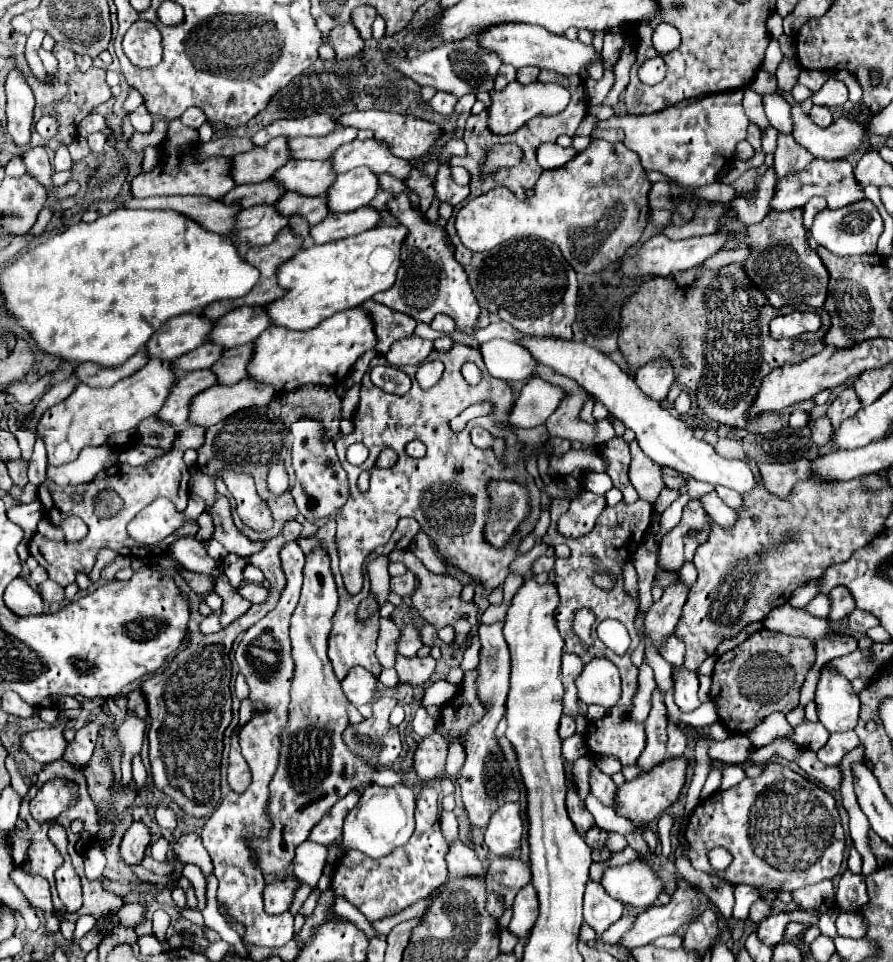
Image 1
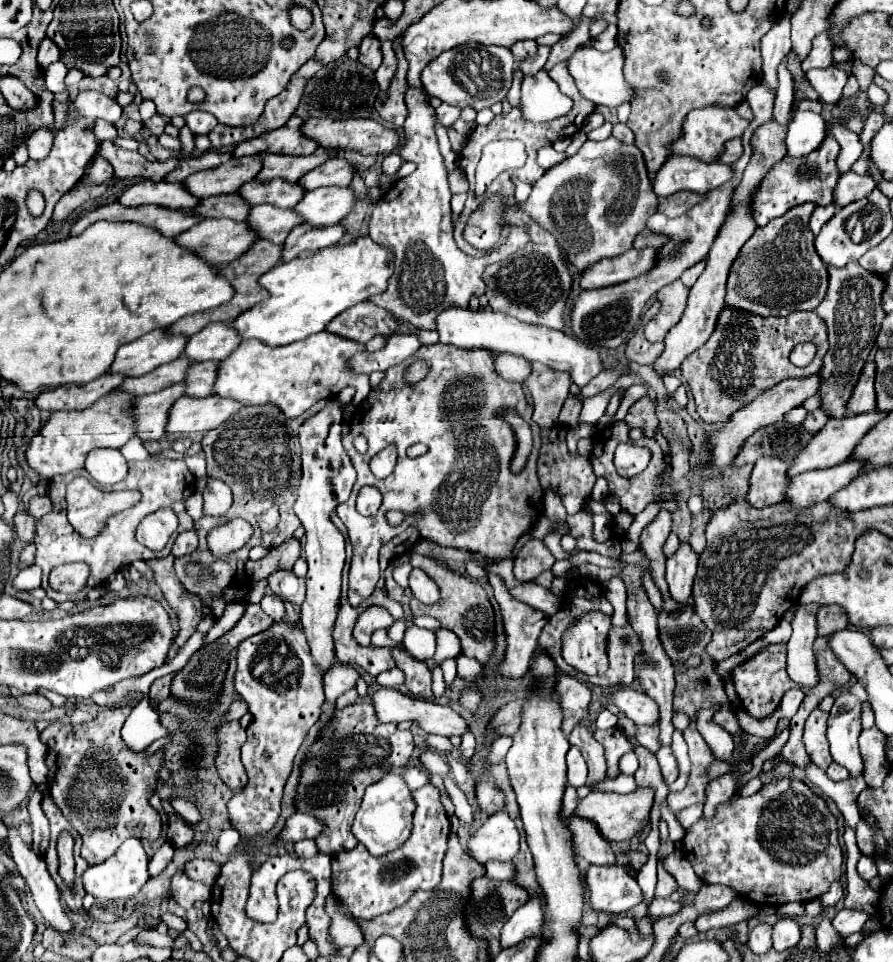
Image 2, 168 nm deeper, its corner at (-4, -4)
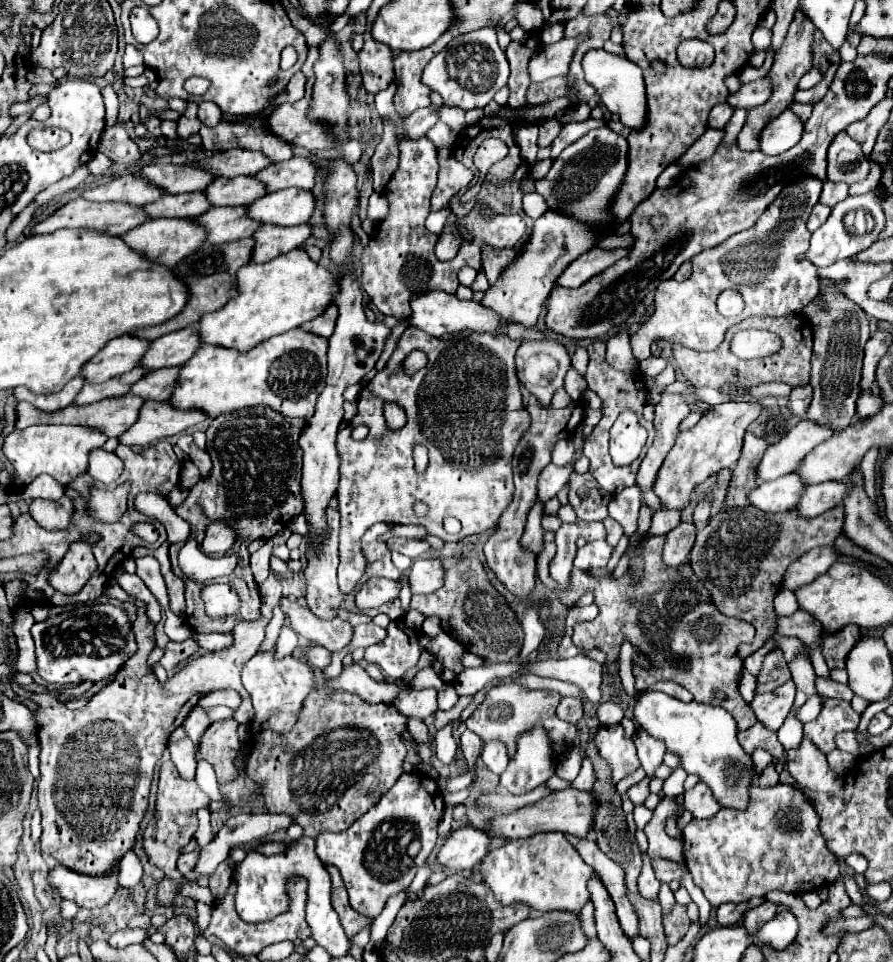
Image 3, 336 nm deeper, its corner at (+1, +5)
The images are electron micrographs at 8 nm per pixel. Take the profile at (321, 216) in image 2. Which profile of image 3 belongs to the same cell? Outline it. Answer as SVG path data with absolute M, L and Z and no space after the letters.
M303 189L269 193L249 205L249 217L273 225L303 225L315 211L315 197Z

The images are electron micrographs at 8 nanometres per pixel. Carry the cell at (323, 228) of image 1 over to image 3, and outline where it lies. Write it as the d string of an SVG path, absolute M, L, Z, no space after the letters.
M309 223L297 227L279 227L279 225L263 225L255 235L253 263L267 263L281 253L287 253L295 247L301 247L313 235L313 227Z

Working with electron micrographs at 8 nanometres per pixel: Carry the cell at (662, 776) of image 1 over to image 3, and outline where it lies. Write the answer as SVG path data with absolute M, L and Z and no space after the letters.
M569 787L565 791L553 791L549 797L541 799L531 807L523 807L523 809L517 809L515 813L495 817L489 835L503 837L509 841L531 837L543 831L561 831L577 837L589 837L591 821L595 821L595 797L591 797L591 791L579 791Z

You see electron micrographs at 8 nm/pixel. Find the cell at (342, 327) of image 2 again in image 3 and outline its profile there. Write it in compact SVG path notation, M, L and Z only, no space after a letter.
M329 305L315 321L303 325L303 329L321 337L331 337L331 333L335 331L335 321L337 321L337 309L335 305Z

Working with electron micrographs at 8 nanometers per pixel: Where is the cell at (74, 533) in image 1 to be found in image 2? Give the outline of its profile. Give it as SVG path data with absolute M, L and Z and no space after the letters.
M74 478L66 492L68 520L80 536L92 536L100 532L112 514L132 508L140 502L138 490L102 492L94 488L86 478Z

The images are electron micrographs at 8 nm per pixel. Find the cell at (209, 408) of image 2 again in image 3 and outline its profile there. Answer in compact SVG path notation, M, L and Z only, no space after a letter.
M145 401L139 421L121 437L123 445L147 447L149 443L183 433L185 429L205 421L197 409L175 409L169 401Z

